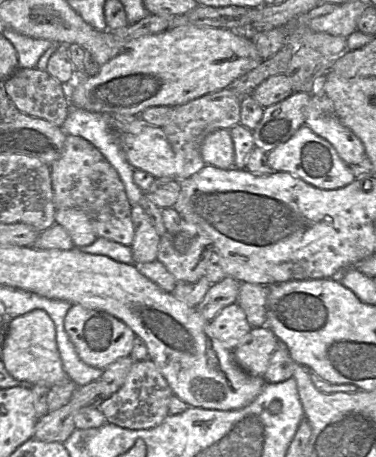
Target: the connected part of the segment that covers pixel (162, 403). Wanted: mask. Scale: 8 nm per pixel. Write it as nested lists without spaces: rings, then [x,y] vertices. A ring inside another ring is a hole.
[[[151,359],[134,361],[123,385],[98,407],[106,422],[139,430],[158,426],[169,415],[173,391]]]

